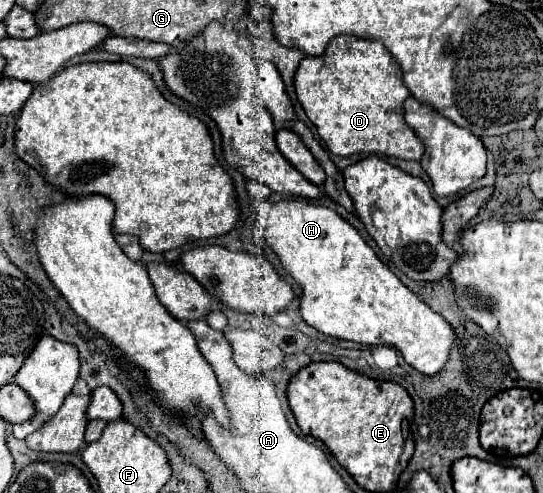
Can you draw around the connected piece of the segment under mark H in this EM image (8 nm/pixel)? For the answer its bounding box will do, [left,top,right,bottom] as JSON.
[261,199,455,375]

